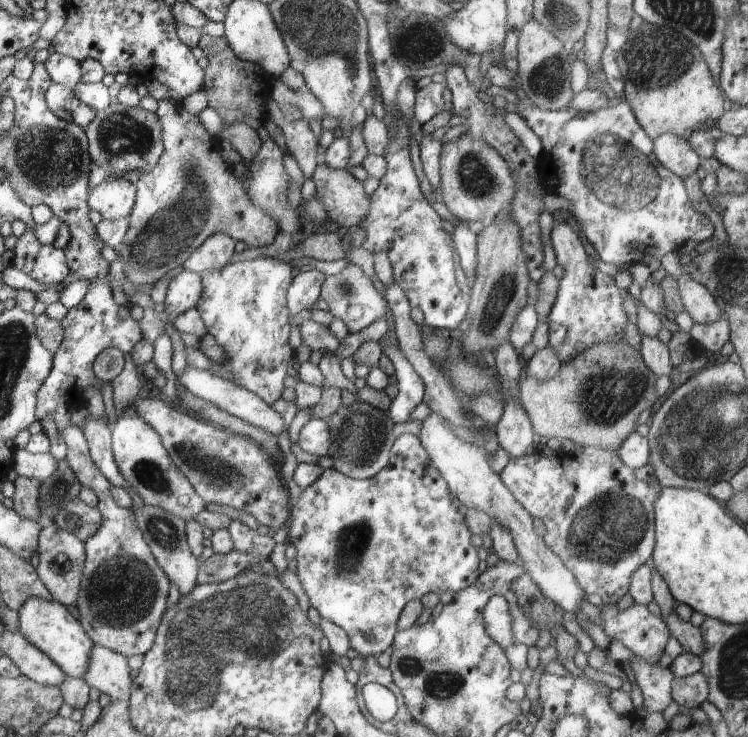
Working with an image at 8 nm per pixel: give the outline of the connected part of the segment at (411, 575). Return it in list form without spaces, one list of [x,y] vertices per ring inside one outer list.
[[[405,432],[395,438],[393,448],[389,454],[389,463],[372,478],[369,479],[353,479],[350,476],[343,475],[341,471],[332,467],[326,469],[323,475],[312,485],[302,490],[300,500],[292,510],[290,517],[290,526],[287,530],[287,542],[292,543],[297,550],[296,553],[296,574],[304,588],[304,592],[308,594],[310,606],[318,610],[318,614],[331,623],[342,627],[349,635],[350,648],[356,650],[360,656],[365,659],[368,657],[378,657],[390,644],[392,638],[396,638],[397,630],[400,628],[397,622],[398,616],[401,616],[406,605],[414,599],[421,599],[427,592],[440,594],[444,590],[452,590],[453,593],[461,592],[462,589],[474,585],[478,578],[478,552],[470,542],[470,531],[468,530],[468,521],[465,518],[467,507],[465,507],[460,499],[449,489],[445,477],[441,471],[437,469],[429,457],[429,451],[425,449],[424,443],[415,435]]]

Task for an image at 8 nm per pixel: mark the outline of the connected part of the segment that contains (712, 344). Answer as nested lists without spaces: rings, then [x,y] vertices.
[[[723,314],[716,322],[707,325],[694,323],[689,333],[696,344],[713,353],[720,351],[728,342],[732,334],[732,326],[730,320]]]

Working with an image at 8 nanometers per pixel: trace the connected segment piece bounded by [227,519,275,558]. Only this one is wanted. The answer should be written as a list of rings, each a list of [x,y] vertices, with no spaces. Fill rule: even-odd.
[[[238,519],[231,521],[227,531],[232,537],[233,547],[236,551],[268,558],[275,547],[272,536],[266,535],[264,530],[253,530],[247,525],[244,526]]]

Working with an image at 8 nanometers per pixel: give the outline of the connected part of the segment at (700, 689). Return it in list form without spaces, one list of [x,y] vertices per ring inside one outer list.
[[[701,672],[686,678],[674,677],[671,684],[671,699],[686,708],[700,708],[702,702],[708,699],[709,681]]]

